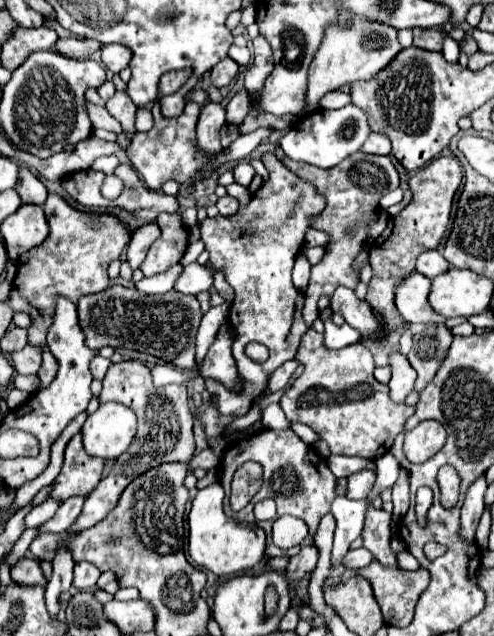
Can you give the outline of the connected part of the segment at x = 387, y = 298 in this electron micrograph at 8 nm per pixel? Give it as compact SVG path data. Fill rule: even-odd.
M455 157L433 159L429 165L419 169L409 181L409 187L413 191L413 203L407 205L399 215L391 217L383 235L375 239L369 251L373 279L369 283L369 291L365 299L381 319L381 331L371 335L373 341L387 337L389 333L405 325L405 319L399 315L399 311L395 311L395 303L393 303L395 287L405 277L409 277L409 273L415 271L415 261L423 251L437 249L443 243L449 217L451 217L453 197L455 197L455 191L461 187L461 181L463 181L463 169Z

